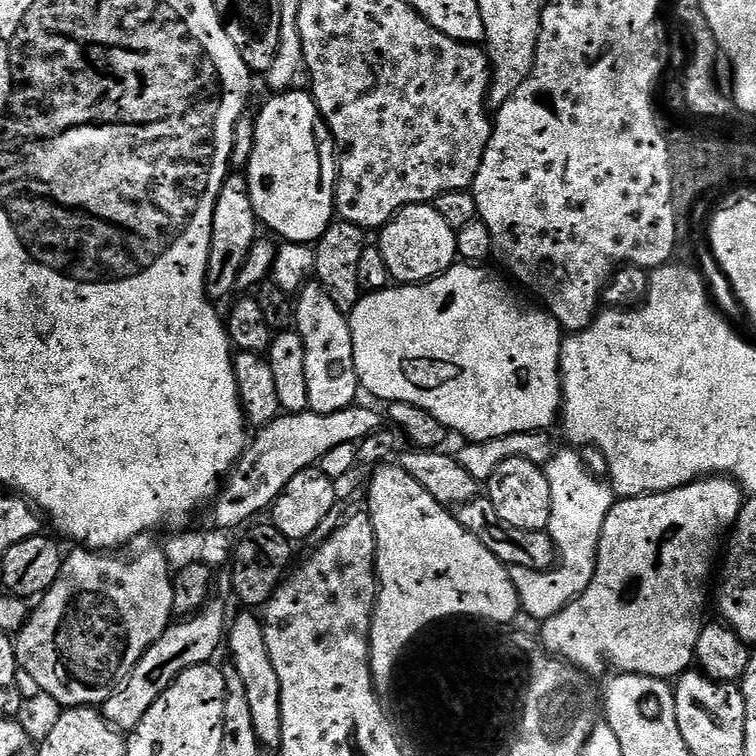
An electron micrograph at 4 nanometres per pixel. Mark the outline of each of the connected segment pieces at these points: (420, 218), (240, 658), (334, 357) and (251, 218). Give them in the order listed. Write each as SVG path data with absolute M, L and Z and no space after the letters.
M407 204L384 225L378 247L397 285L423 286L457 263L456 234L450 222L445 222L432 204Z
M244 610L244 613L241 614L240 617L237 618L236 621L231 621L230 627L226 632L226 652L228 648L228 652L232 655L232 660L230 660L231 665L236 667L238 670L238 676L242 678L242 686L246 686L246 698L250 701L250 714L254 717L254 730L258 734L258 738L260 739L261 745L265 749L272 748L272 750L279 749L280 739L282 738L282 686L278 686L278 674L274 670L274 662L270 662L270 650L266 650L266 638L264 637L264 624L262 623L261 617L260 620L255 616L255 611L252 610Z
M309 282L298 293L295 331L306 346L306 387L310 394L309 409L318 414L334 414L357 403L361 395L360 379L354 362L354 342L348 316L330 302L330 294L315 282Z
M232 174L224 182L224 188L218 194L218 202L214 206L214 222L212 223L212 245L210 246L210 254L208 255L208 273L206 274L206 282L204 290L209 300L213 302L221 302L227 298L231 292L237 291L236 283L238 282L238 274L242 270L242 266L246 262L246 258L250 254L250 250L256 245L258 239L258 221L256 211L254 210L254 202L250 200L248 193L248 181L243 175Z

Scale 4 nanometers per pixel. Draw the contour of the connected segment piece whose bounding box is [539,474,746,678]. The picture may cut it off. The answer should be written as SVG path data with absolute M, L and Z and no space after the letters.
M724 474L706 476L669 492L617 499L602 530L596 573L590 586L574 602L554 614L554 618L543 621L539 634L543 646L552 655L589 674L597 674L604 664L609 664L617 673L633 672L639 676L665 678L683 676L693 667L700 631L706 623L704 607L708 604L712 563L715 560L717 563L722 538L731 533L745 499L744 489Z

